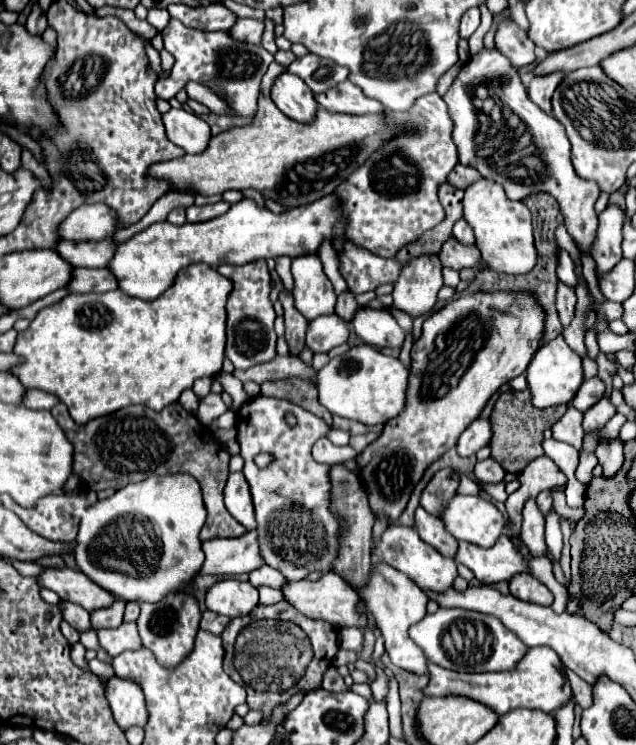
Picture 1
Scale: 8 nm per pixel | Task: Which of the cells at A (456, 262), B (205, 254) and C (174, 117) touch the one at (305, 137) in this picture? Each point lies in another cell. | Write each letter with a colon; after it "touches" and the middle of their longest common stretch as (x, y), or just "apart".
A: apart
B: touches (310, 202)
C: touches (202, 150)

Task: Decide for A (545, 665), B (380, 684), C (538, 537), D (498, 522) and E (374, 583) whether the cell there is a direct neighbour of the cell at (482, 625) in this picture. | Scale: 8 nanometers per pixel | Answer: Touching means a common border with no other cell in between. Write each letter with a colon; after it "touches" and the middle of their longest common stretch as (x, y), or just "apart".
A: touches (477, 672)
B: apart
C: apart
D: apart
E: touches (414, 641)

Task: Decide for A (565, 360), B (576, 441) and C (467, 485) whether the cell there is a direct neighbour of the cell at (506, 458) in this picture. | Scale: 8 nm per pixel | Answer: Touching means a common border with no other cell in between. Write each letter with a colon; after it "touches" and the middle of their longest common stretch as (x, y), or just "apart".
A: touches (539, 407)
B: touches (558, 418)
C: apart

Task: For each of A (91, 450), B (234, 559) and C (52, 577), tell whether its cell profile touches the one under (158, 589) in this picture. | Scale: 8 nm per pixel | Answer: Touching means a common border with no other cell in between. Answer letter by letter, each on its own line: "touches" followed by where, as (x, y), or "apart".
A: touches (175, 473)
B: touches (203, 558)
C: touches (98, 584)

